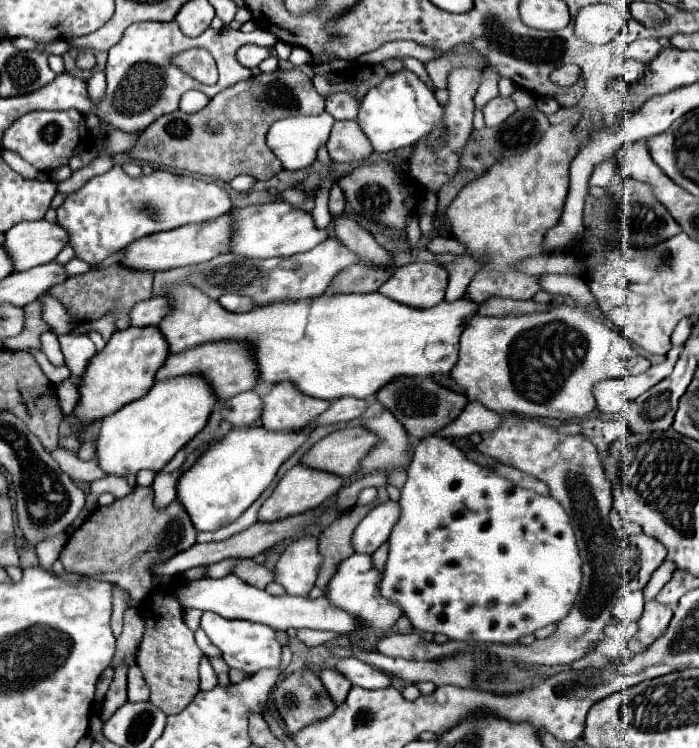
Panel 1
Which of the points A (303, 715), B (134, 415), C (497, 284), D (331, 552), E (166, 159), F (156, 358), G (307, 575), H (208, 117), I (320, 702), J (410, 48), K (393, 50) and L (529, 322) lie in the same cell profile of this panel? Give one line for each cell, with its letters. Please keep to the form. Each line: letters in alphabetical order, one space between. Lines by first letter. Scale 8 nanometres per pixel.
A I
B
C
D
E H
F
G
J K
L

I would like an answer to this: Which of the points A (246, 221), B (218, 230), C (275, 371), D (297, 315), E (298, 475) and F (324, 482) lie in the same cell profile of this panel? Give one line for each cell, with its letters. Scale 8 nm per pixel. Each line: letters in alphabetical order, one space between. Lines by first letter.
A
B
C D
E F

